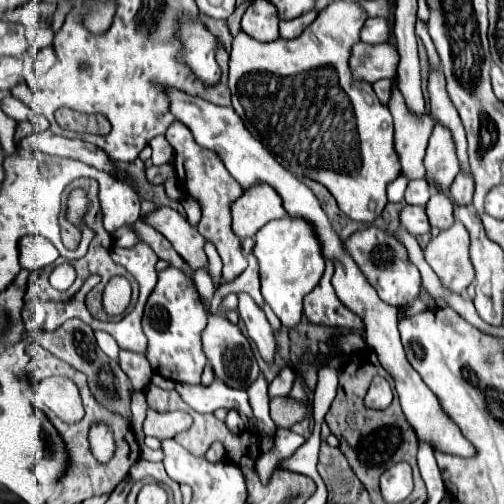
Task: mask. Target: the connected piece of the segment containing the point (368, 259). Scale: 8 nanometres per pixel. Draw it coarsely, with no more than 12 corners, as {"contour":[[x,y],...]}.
{"contour":[[356,231],[344,249],[398,307],[418,297],[420,271],[394,233]]}

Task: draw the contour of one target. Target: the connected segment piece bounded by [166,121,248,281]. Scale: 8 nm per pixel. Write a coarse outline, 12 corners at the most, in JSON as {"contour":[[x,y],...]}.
{"contour":[[176,121],[166,131],[177,179],[202,205],[198,231],[222,277],[248,265],[230,205],[244,193],[214,151]]}

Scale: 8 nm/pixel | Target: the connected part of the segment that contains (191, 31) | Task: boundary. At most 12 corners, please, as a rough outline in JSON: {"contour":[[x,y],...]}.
{"contour":[[180,21],[182,61],[204,83],[220,79],[216,37],[200,21]]}

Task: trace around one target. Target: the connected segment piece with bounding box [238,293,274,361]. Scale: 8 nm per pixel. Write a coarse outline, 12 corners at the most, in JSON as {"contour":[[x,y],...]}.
{"contour":[[238,293],[238,313],[266,361],[274,359],[274,335],[264,311]]}

